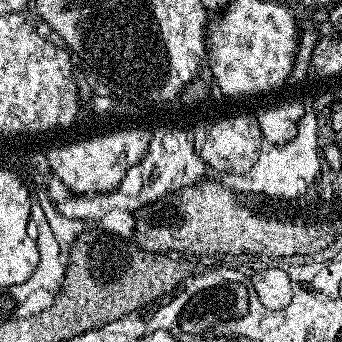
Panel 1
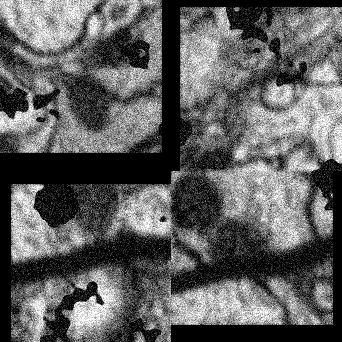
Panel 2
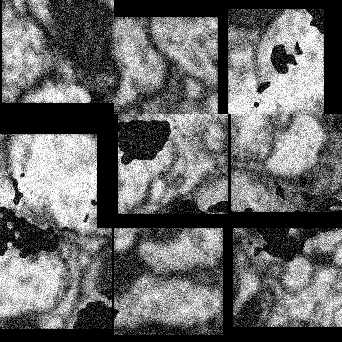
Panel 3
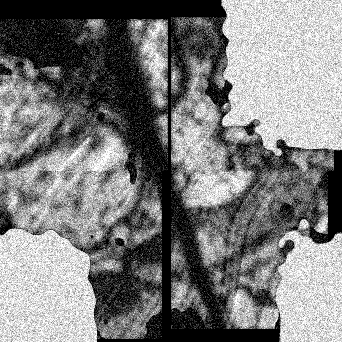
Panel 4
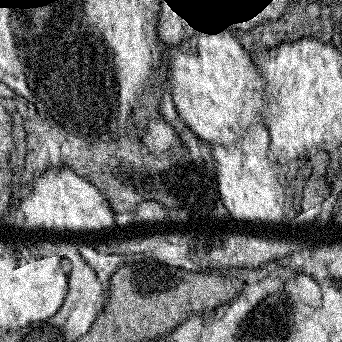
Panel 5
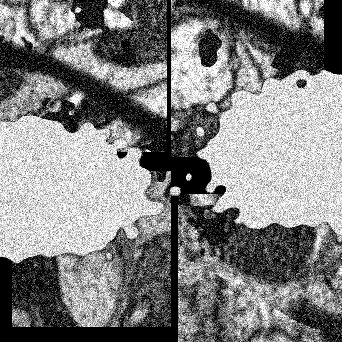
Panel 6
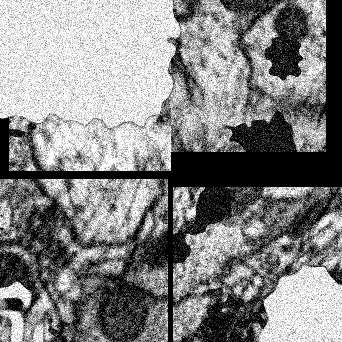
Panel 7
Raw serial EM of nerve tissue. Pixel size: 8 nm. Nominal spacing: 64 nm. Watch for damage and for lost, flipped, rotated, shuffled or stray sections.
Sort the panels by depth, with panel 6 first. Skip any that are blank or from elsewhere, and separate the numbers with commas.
6, 5, 1, 4, 3, 2, 7

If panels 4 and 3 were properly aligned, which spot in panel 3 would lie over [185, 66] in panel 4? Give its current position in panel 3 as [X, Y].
[233, 25]

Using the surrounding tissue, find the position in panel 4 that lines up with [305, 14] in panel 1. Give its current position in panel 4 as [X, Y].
[191, 23]

